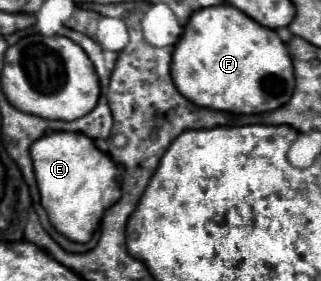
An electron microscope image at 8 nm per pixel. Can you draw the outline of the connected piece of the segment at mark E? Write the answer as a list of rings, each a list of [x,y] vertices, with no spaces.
[[[49,132],[41,136],[31,144],[31,158],[41,194],[41,206],[47,210],[55,230],[73,242],[89,242],[105,210],[109,210],[121,198],[123,168],[109,154],[101,152],[89,136],[81,132]]]

